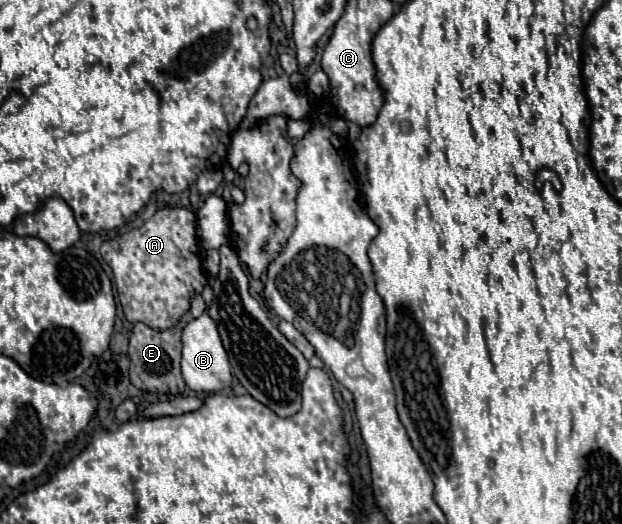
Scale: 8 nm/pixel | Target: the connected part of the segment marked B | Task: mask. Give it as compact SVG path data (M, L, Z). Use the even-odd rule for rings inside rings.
M206 289L204 299L206 299L206 311L200 317L192 319L182 331L182 363L180 365L182 365L182 377L184 377L186 385L192 391L196 391L196 393L214 393L214 391L220 391L220 389L224 389L232 383L232 373L230 373L228 355L222 347L216 323L208 315L210 299L212 299L210 289Z

